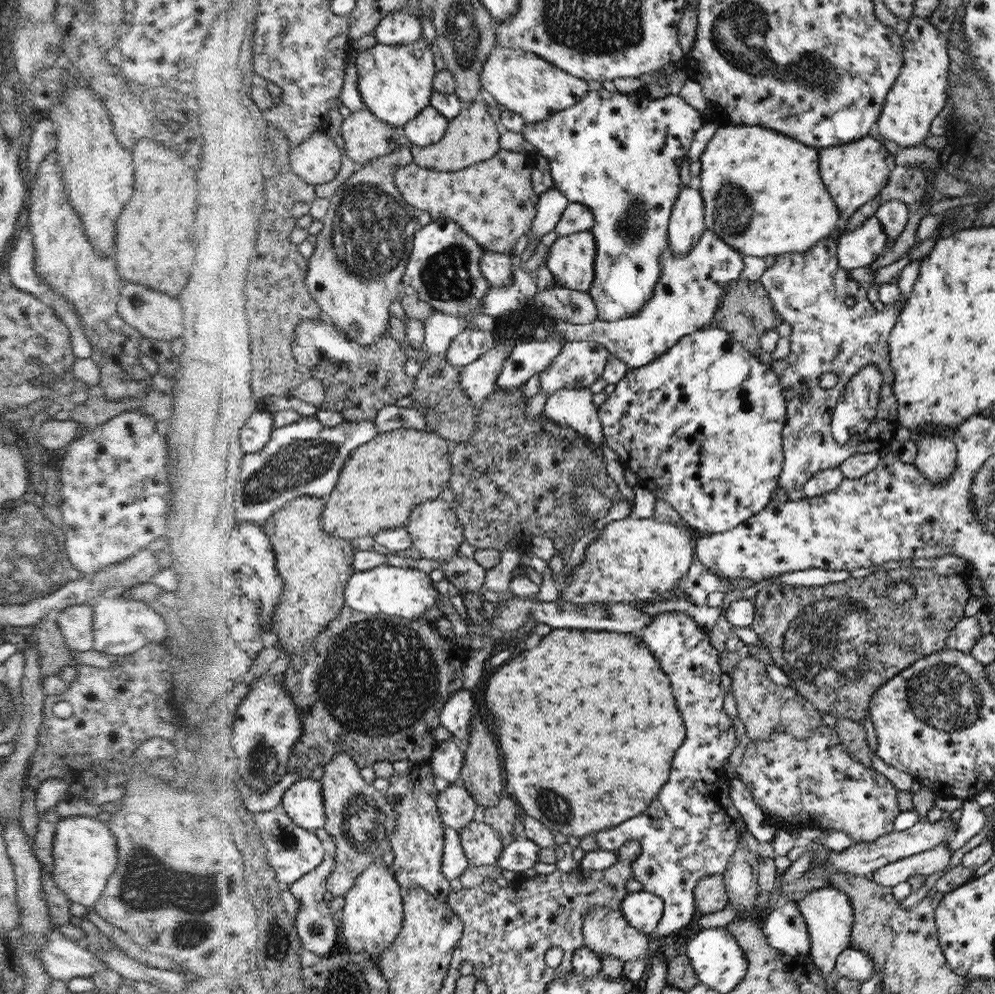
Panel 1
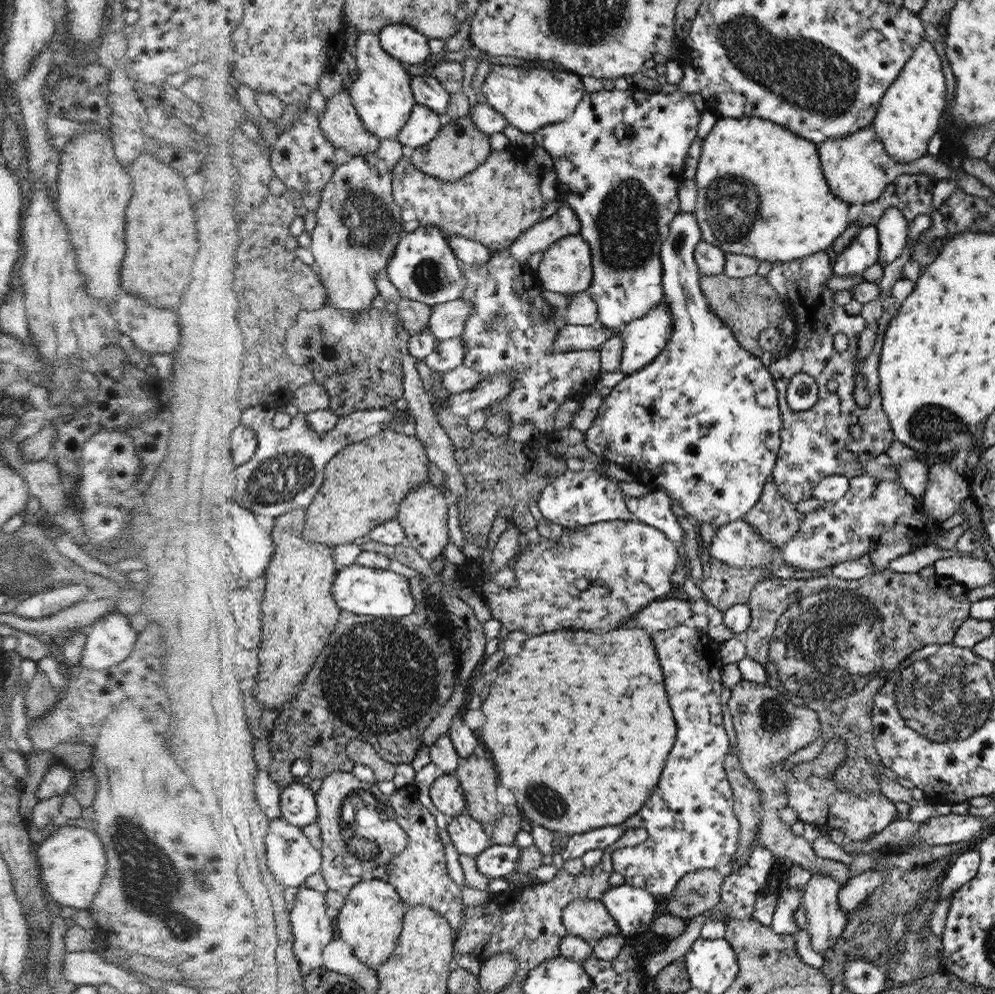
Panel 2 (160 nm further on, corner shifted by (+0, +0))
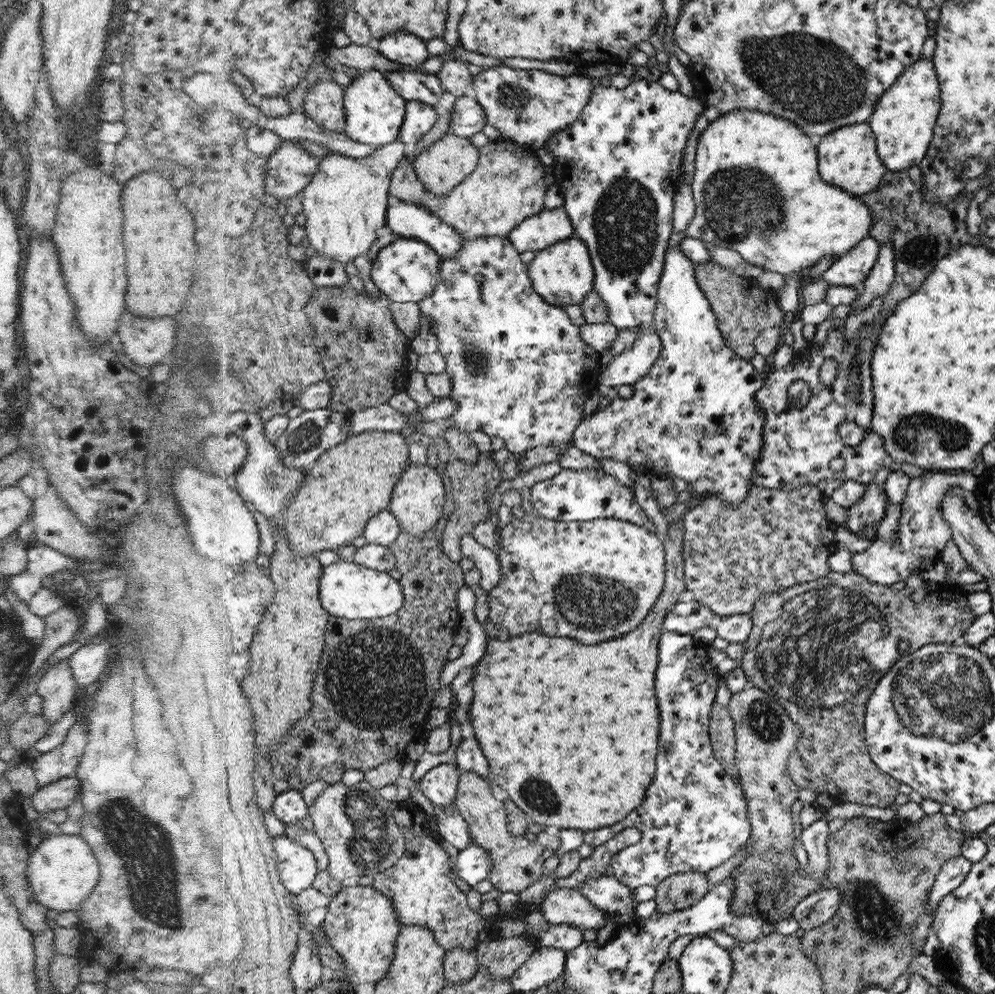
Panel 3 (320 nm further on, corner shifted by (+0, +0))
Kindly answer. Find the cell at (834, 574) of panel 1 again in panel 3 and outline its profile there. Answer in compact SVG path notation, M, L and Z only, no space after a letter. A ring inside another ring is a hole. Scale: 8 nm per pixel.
M929 471L917 478L910 479L904 498L901 502L901 517L897 526L897 539L874 538L870 546L861 554L854 554L852 572L866 575L870 582L880 585L892 585L902 580L906 582L912 574L923 575L921 564L929 558L941 560L944 548L953 538L953 531L941 511L941 504L945 500L945 494L951 488L960 491L972 491L978 489L978 479L969 472L957 471L950 475L947 472Z

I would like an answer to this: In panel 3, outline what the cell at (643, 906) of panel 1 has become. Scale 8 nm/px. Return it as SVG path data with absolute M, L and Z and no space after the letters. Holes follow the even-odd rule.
M602 875L598 878L587 878L577 888L596 908L610 916L622 917L619 924L634 919L634 909L638 905L632 899L632 888L628 888L614 876Z

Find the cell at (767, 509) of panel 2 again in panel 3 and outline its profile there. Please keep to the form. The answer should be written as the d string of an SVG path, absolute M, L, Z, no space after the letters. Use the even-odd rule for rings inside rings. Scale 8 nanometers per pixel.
M752 485L745 501L737 507L731 507L716 495L708 495L693 502L682 521L685 526L682 554L687 588L694 594L694 601L707 606L720 618L750 613L761 594L781 592L826 576L831 571L828 558L832 550L828 554L828 550L822 548L836 548L836 540L824 512L824 494L816 485L799 486L792 490Z

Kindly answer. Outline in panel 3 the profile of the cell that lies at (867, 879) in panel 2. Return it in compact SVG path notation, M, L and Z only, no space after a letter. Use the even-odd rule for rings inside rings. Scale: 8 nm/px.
M840 888L822 889L803 898L793 910L792 917L799 922L799 928L809 933L834 916L840 901Z

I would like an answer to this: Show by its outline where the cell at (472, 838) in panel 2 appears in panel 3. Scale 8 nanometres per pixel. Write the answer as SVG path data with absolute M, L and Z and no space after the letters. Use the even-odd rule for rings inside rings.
M456 804L448 806L448 808L436 807L436 814L439 820L438 831L452 845L461 851L473 844L466 816L461 814L460 808Z

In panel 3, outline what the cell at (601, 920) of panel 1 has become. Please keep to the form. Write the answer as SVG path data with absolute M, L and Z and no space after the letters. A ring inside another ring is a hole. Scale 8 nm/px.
M556 884L543 895L540 909L550 924L566 923L598 931L609 922L608 914L596 908L580 891Z

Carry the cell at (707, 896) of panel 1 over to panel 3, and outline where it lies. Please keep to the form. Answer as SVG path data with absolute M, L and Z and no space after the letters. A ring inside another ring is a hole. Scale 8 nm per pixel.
M704 872L676 873L655 887L657 910L666 914L694 906L710 888Z

